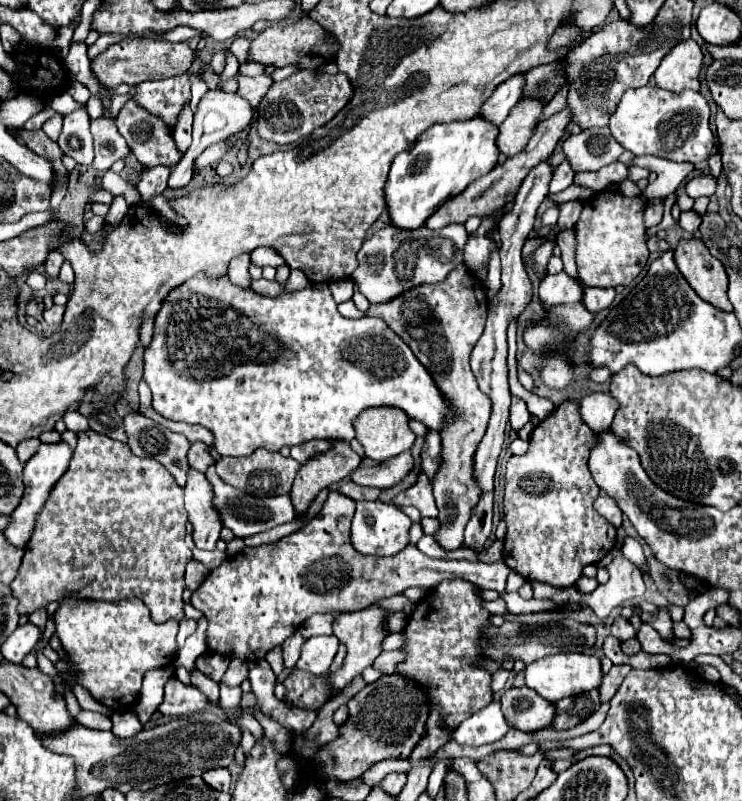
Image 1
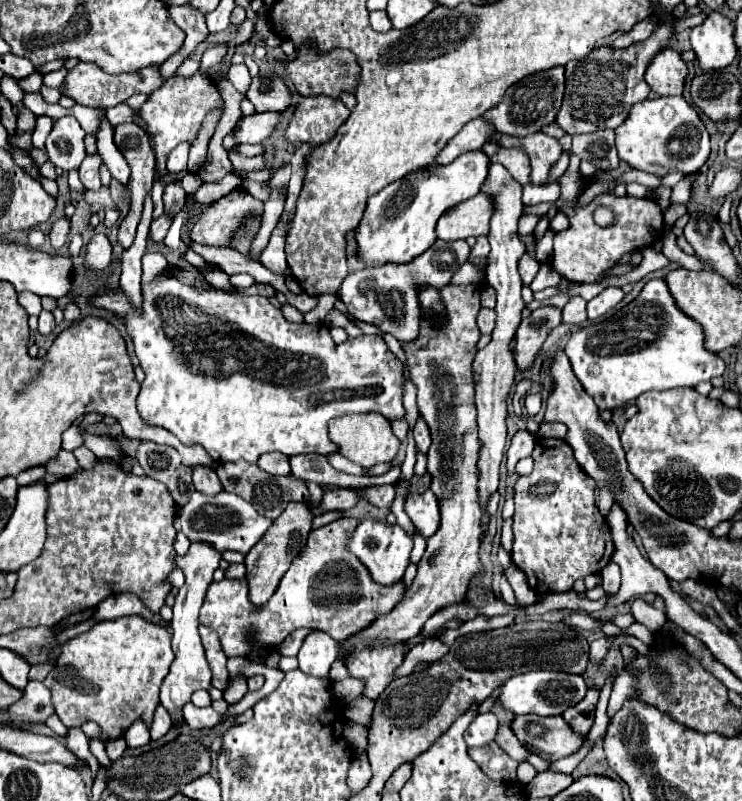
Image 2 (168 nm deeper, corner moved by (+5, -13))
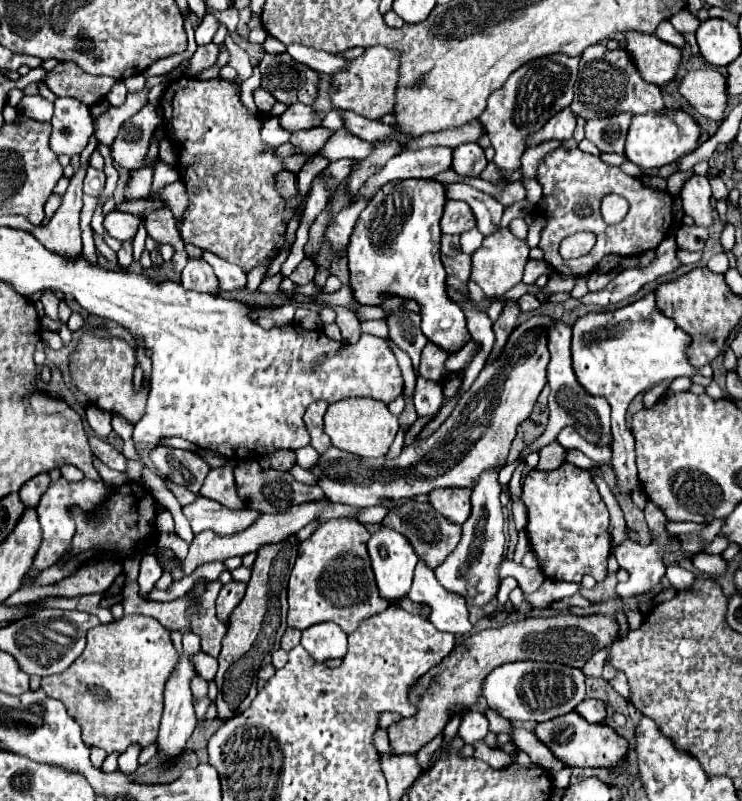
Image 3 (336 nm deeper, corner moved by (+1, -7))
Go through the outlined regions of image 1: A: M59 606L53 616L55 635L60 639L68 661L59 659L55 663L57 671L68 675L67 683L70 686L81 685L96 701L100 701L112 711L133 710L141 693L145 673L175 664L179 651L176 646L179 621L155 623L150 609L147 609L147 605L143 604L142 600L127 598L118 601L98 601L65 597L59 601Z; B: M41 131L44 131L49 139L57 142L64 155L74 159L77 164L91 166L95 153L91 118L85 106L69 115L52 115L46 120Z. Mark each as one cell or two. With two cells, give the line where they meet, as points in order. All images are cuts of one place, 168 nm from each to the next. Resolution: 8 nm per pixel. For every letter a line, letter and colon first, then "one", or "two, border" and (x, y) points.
A: one
B: two, border (63, 116), (61, 129), (57, 142)

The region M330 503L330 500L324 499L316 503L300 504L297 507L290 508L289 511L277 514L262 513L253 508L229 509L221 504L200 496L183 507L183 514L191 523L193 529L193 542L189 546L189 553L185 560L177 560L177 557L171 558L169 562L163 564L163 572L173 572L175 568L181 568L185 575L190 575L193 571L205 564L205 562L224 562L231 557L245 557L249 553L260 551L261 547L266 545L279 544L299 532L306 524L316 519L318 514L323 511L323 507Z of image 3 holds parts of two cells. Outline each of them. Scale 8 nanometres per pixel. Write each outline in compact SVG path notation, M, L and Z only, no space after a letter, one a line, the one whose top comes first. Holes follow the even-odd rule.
M200 495L195 502L182 507L194 535L203 531L213 531L221 536L236 535L260 516L253 508L229 509Z
M324 499L316 503L300 504L297 507L290 508L289 511L277 514L262 513L253 524L245 528L245 531L237 532L236 535L221 536L213 531L203 531L193 538L189 546L189 553L185 560L177 560L177 557L171 558L169 562L163 564L163 572L173 572L175 568L181 568L185 575L190 575L193 571L205 564L205 562L224 562L231 557L245 557L249 553L260 551L261 547L266 545L279 544L299 532L306 524L316 519L318 514L323 511L323 507L330 503L330 500Z

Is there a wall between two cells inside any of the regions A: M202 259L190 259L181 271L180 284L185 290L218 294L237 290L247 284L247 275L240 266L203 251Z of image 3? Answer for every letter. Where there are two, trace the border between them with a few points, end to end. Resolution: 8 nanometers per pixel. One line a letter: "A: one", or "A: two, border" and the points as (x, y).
A: two, border (202, 259), (212, 267), (218, 280), (217, 293)

